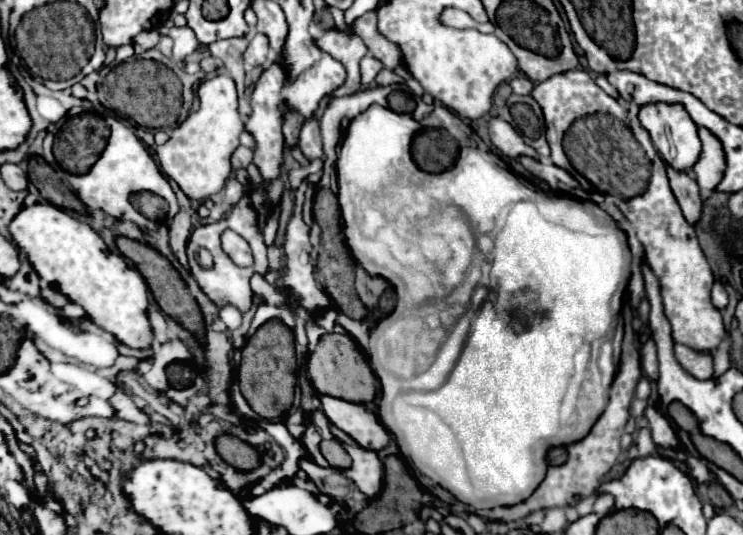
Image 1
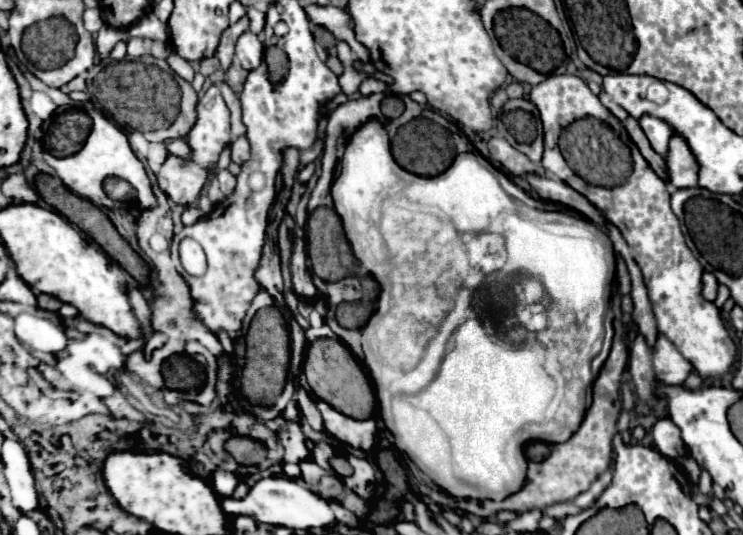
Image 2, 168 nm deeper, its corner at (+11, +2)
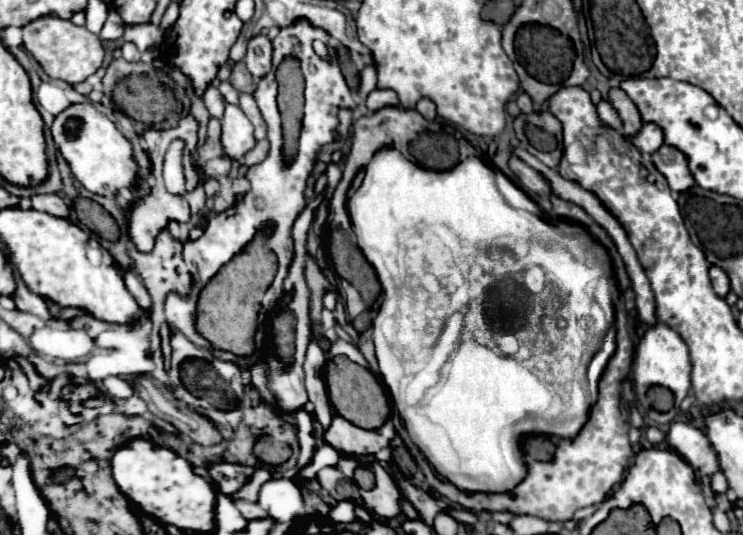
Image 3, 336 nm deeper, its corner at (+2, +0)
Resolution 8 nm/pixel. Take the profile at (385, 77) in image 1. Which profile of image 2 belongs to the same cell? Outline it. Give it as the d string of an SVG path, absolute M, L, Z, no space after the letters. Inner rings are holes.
M366 79L362 85L360 85L360 93L364 95L364 97L368 97L368 95L372 95L372 93L386 93L386 83L382 83L382 81L378 81L378 79Z

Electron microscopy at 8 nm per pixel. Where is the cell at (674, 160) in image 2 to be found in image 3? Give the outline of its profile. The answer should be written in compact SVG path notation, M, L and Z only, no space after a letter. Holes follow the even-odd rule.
M663 145L657 153L653 153L653 163L667 177L667 183L675 193L683 193L695 185L687 157L677 147Z

